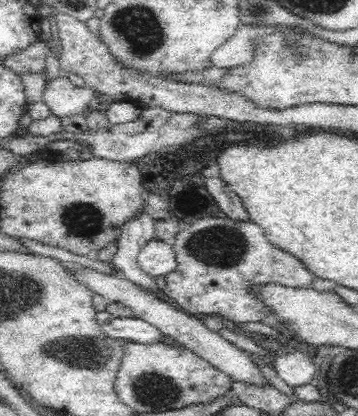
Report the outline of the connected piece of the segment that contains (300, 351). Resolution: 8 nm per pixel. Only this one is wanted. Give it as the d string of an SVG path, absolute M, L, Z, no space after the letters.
M298 344L296 350L287 354L273 354L271 351L273 370L291 388L314 383L315 371L321 369L321 365L315 364L312 359L309 351Z

